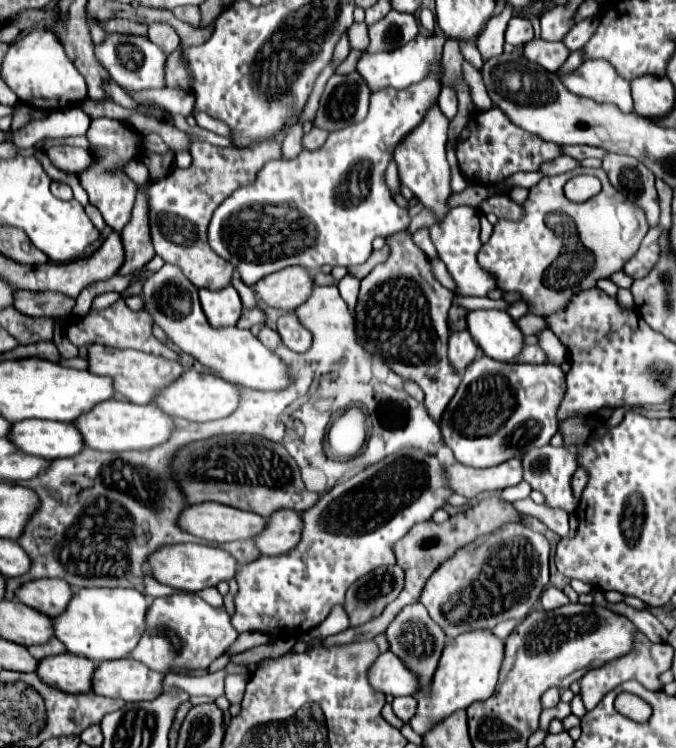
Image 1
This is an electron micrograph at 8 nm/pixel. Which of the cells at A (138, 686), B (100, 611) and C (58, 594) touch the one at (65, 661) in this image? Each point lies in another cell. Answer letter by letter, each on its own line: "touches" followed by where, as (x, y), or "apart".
A: touches (93, 677)
B: touches (83, 656)
C: apart

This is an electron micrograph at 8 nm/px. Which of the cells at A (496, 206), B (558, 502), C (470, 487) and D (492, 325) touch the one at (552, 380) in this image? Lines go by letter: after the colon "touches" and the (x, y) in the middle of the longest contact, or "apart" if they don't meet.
A: apart
B: touches (534, 449)
C: touches (489, 466)
D: touches (495, 358)

